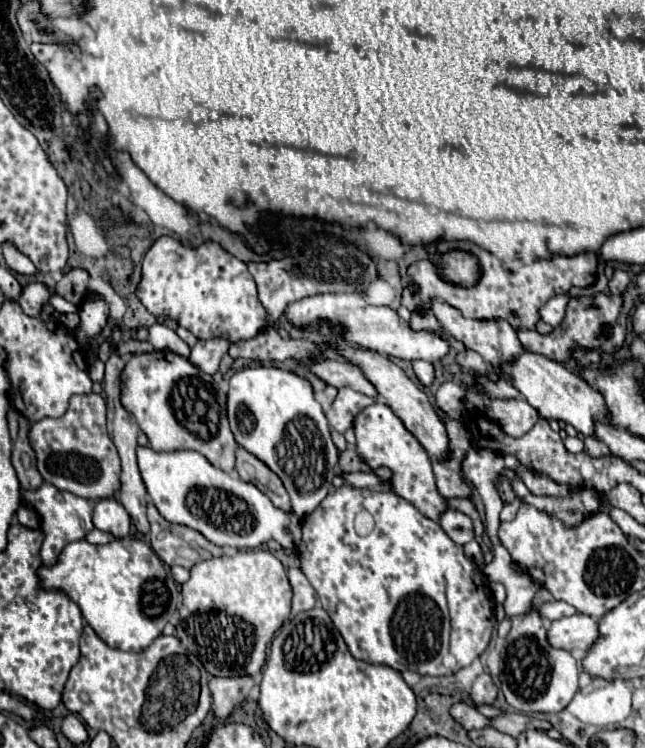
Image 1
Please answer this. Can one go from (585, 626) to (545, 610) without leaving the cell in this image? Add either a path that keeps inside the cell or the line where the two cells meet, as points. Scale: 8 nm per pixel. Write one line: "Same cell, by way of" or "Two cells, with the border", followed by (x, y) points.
Two cells, with the border (547, 624), (552, 621), (557, 621), (558, 619), (563, 619), (564, 617), (575, 615), (577, 612)

